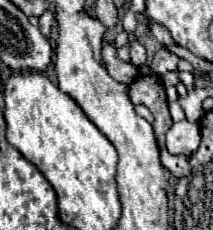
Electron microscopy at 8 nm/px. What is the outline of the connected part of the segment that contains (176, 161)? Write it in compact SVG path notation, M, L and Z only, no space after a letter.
M166 147L160 149L160 160L175 177L183 177L189 171L189 163L185 155L169 155Z

